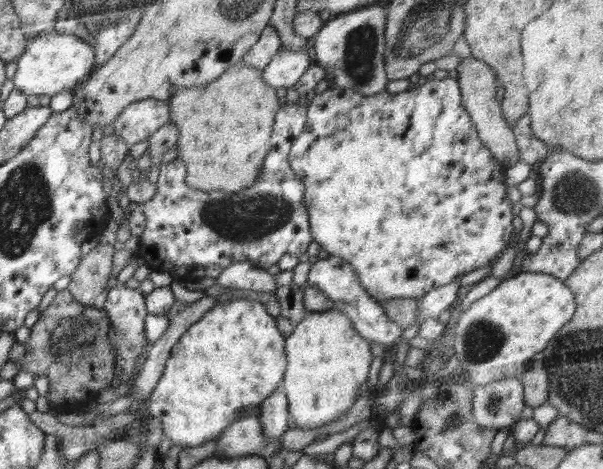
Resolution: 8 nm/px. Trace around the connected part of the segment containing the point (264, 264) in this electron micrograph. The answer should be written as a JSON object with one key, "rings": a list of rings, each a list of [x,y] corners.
{"rings":[[[286,102],[275,114],[269,141],[269,153],[256,182],[235,193],[204,192],[186,184],[186,168],[178,159],[162,165],[156,183],[157,193],[138,209],[145,216],[145,227],[135,256],[157,272],[169,271],[172,277],[184,282],[215,279],[224,269],[238,261],[248,261],[254,267],[266,270],[275,265],[283,255],[299,257],[307,251],[312,233],[309,214],[303,203],[304,185],[289,166],[289,153],[296,137],[306,124],[307,108],[300,102]]]}

